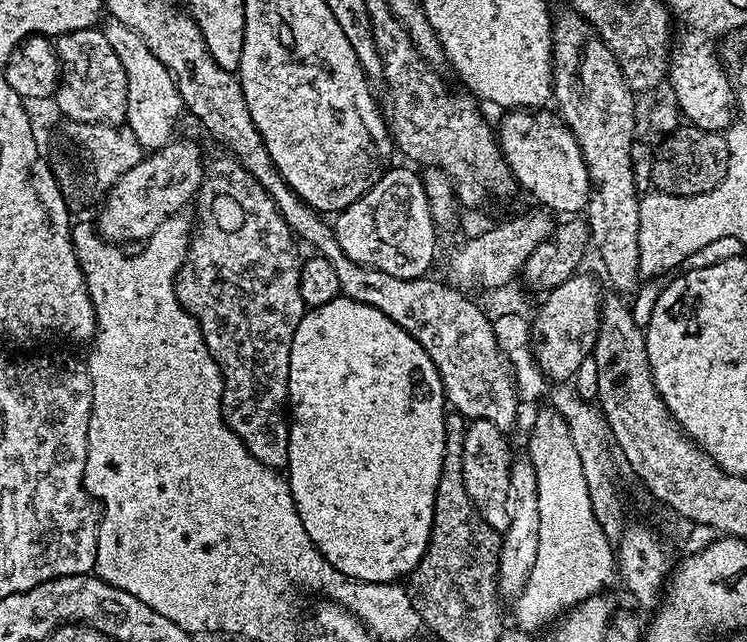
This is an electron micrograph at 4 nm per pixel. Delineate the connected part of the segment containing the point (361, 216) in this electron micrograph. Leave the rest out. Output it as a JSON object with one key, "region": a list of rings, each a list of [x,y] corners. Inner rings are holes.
{"region":[[[395,166],[387,169],[382,178],[362,198],[337,213],[332,225],[336,240],[348,258],[368,268],[380,269],[394,278],[423,279],[434,262],[438,229],[430,214],[425,187],[422,186],[420,175],[415,169],[412,171]]]}

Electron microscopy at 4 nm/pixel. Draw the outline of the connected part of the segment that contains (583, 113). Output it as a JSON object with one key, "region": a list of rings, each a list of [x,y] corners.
{"region":[[[564,10],[564,13],[557,15],[552,22],[552,95],[554,104],[560,107],[558,112],[564,124],[576,136],[582,158],[588,167],[591,196],[586,209],[586,219],[594,252],[596,248],[601,262],[604,263],[604,272],[612,283],[611,291],[624,298],[631,297],[642,283],[638,258],[641,193],[634,182],[634,170],[630,162],[630,150],[637,139],[637,97],[626,82],[614,54],[604,45],[600,35],[584,17],[571,10]]]}

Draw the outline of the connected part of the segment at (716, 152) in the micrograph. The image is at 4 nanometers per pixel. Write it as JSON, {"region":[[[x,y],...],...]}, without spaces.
{"region":[[[687,122],[667,133],[655,149],[651,168],[651,187],[671,196],[697,196],[714,190],[726,178],[730,166],[727,135],[702,130]]]}

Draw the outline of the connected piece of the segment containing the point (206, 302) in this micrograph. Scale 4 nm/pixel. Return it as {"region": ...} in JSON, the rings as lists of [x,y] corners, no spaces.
{"region":[[[235,162],[222,165],[217,176],[205,175],[194,197],[195,204],[197,217],[195,216],[194,227],[188,241],[188,257],[185,258],[184,265],[180,267],[180,273],[176,275],[176,297],[182,307],[199,322],[206,346],[218,362],[220,373],[224,379],[222,406],[230,430],[234,430],[234,434],[238,434],[238,438],[242,438],[246,450],[250,450],[250,454],[254,454],[254,458],[258,458],[258,462],[277,470],[287,469],[290,420],[286,415],[286,409],[289,407],[290,346],[294,342],[294,330],[298,330],[300,319],[304,317],[306,311],[306,306],[302,302],[302,290],[300,289],[302,255],[300,256],[299,250],[296,249],[296,244],[298,245],[297,237],[294,235],[292,227],[284,221],[284,215],[278,210],[278,206],[270,198],[270,194],[266,194],[263,186],[243,166]]]}

